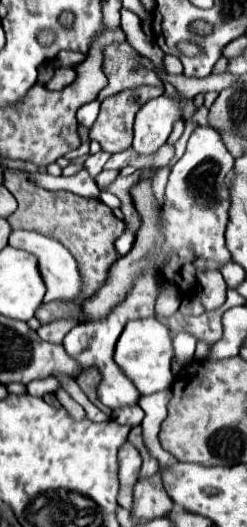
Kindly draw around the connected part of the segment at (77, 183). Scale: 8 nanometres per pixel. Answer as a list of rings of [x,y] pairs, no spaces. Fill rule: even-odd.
[[[81,170],[69,178],[65,178],[65,176],[55,178],[51,174],[39,174],[39,172],[31,174],[31,178],[47,190],[67,190],[67,192],[73,192],[83,198],[99,198],[99,194],[101,194],[101,190],[97,188],[95,180],[89,176],[87,170]]]

